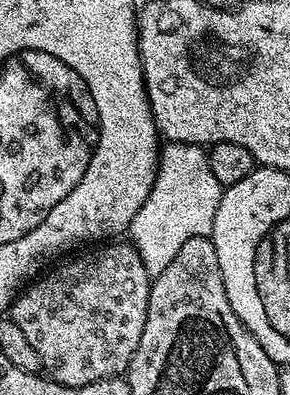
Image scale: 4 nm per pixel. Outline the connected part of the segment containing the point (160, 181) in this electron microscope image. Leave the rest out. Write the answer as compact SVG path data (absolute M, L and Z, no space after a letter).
M165 142L160 149L160 163L156 166L156 180L150 189L150 197L142 201L142 209L134 217L130 228L130 242L136 252L142 257L149 275L155 277L174 261L174 256L190 237L211 236L214 225L214 213L218 213L218 201L222 188L218 177L210 170L207 150L199 143L169 143Z

